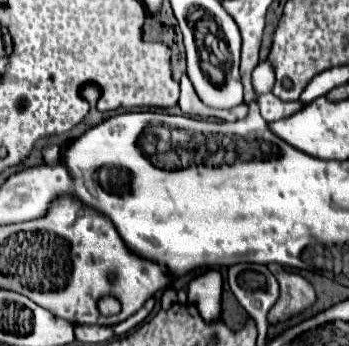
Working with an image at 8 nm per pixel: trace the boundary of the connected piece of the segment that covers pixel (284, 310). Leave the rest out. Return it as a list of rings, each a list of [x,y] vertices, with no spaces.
[[[270,263],[268,269],[274,273],[274,277],[280,283],[280,299],[276,301],[274,309],[270,309],[270,313],[268,313],[270,325],[282,323],[282,321],[302,313],[310,305],[314,305],[316,291],[310,285],[310,281],[306,281],[298,273],[286,271],[282,265],[276,265],[276,263]]]

